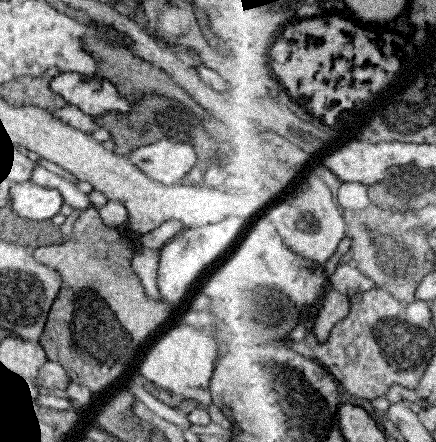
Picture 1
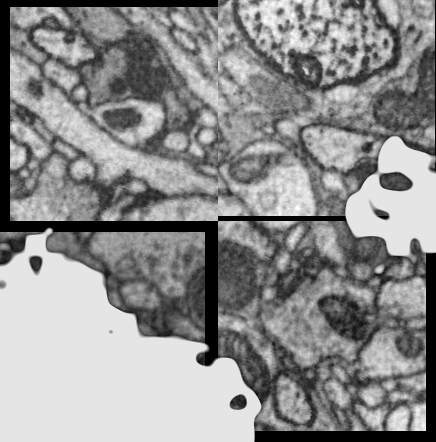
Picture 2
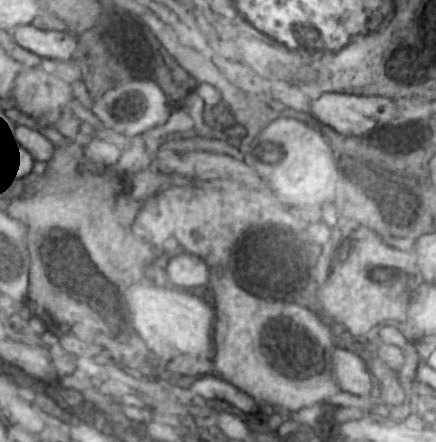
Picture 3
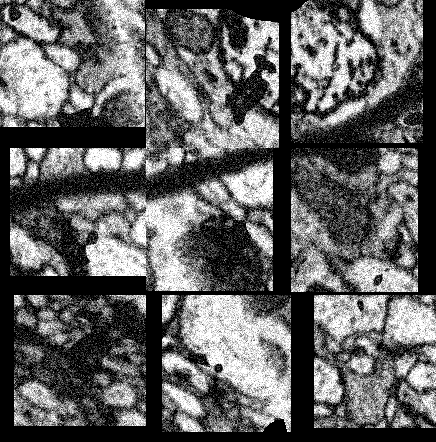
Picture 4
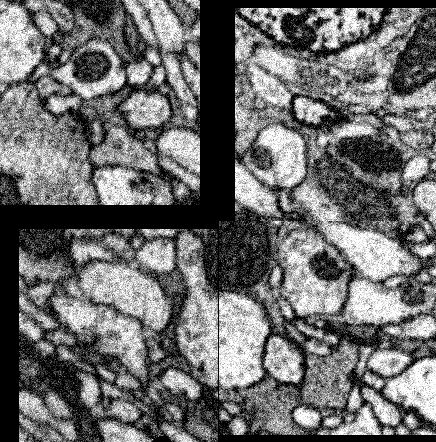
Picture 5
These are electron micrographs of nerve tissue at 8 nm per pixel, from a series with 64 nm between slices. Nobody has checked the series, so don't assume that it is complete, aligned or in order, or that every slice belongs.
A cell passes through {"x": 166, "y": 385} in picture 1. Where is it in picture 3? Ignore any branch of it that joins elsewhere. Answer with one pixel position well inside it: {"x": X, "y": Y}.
{"x": 171, "y": 322}

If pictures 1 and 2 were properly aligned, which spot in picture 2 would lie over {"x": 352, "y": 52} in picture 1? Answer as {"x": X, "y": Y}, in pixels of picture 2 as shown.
{"x": 318, "y": 6}

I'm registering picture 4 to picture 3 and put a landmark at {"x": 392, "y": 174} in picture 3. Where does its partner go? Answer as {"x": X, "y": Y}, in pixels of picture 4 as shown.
{"x": 345, "y": 190}

